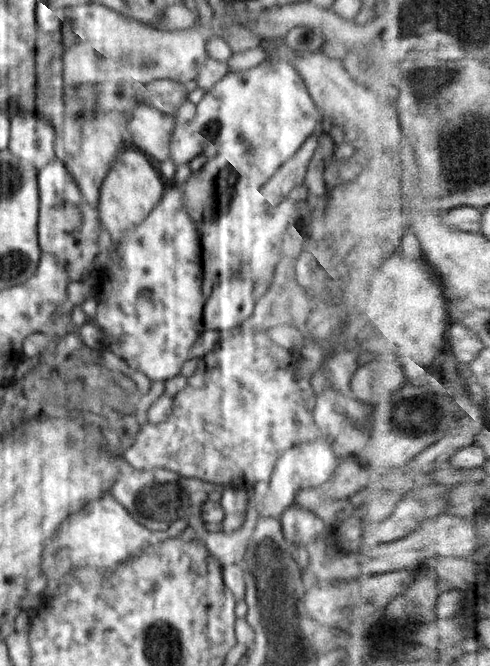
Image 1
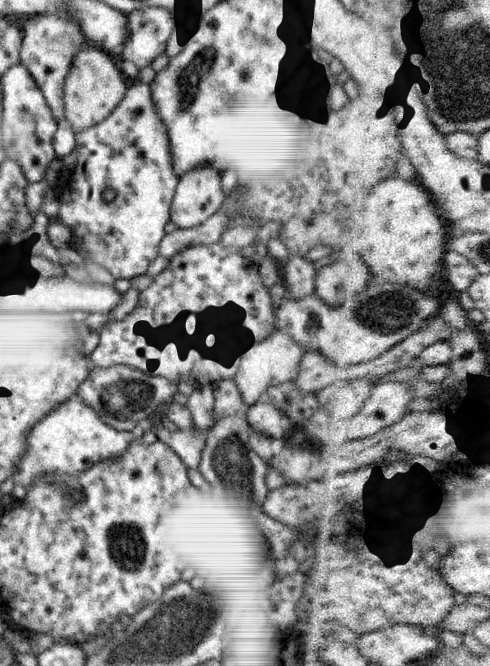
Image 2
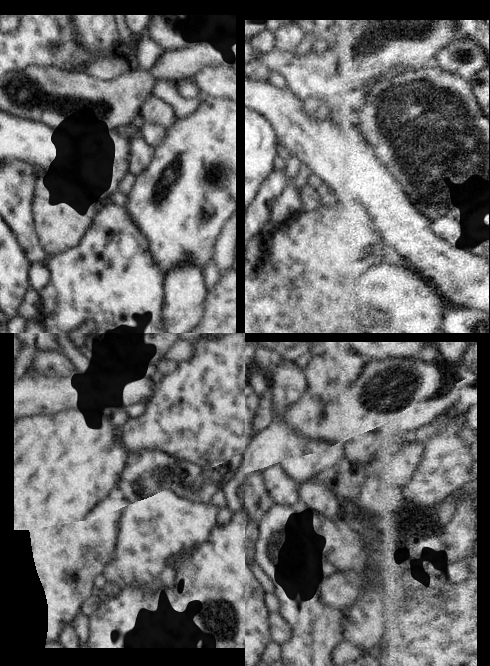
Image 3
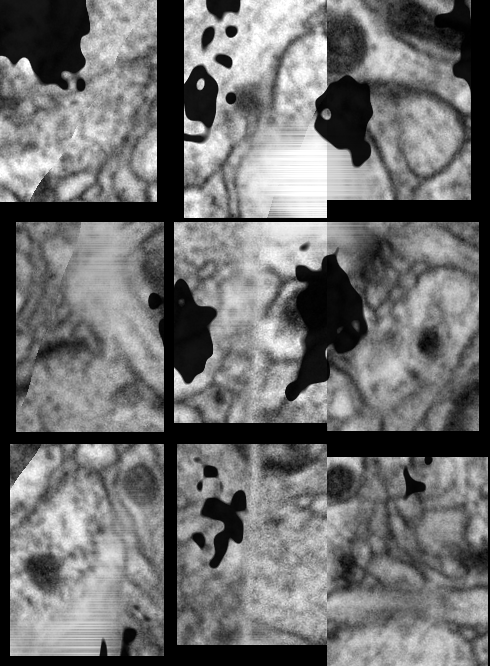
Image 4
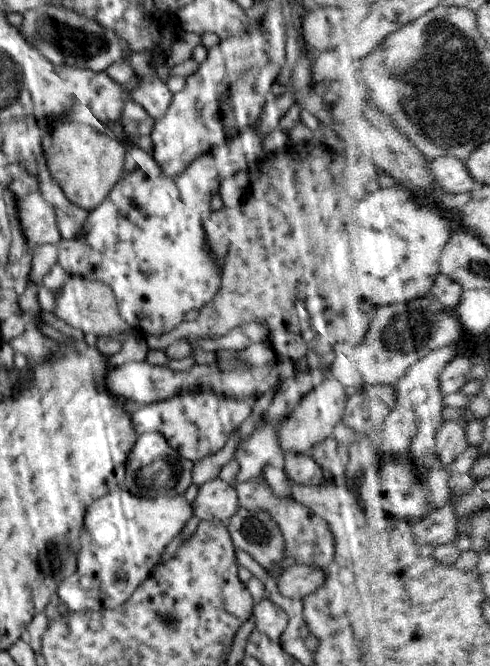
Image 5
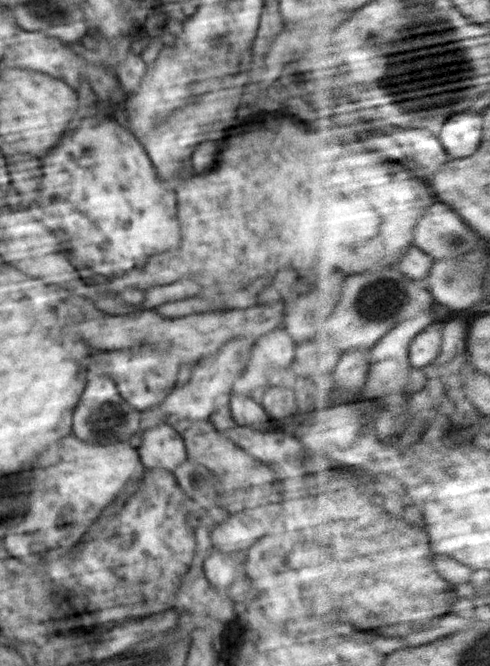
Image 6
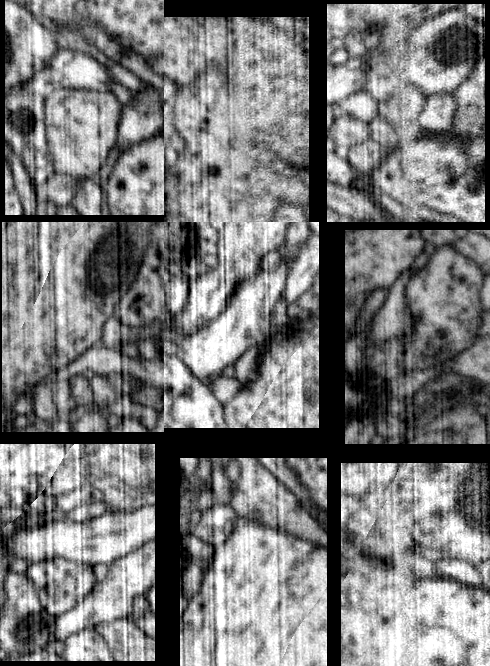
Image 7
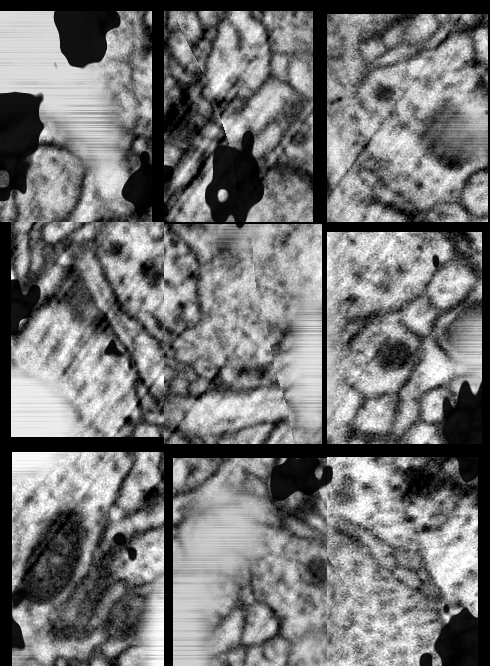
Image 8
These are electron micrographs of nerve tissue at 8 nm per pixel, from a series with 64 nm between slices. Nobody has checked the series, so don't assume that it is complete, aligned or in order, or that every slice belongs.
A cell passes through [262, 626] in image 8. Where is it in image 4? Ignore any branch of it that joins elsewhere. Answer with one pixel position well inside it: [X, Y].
[188, 522]

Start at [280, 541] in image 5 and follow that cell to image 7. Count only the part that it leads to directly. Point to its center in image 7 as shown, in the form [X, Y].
[475, 246]

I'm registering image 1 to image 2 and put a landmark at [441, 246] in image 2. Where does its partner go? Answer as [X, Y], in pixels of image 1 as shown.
[446, 320]

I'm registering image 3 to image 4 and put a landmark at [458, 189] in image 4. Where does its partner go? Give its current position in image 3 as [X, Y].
[90, 263]

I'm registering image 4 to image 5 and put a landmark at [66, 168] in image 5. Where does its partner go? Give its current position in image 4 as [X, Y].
[405, 135]

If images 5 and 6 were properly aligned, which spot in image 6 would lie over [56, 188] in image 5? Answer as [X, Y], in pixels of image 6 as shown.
[7, 134]

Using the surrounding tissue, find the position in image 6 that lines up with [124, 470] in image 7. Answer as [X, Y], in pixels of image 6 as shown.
[218, 272]

